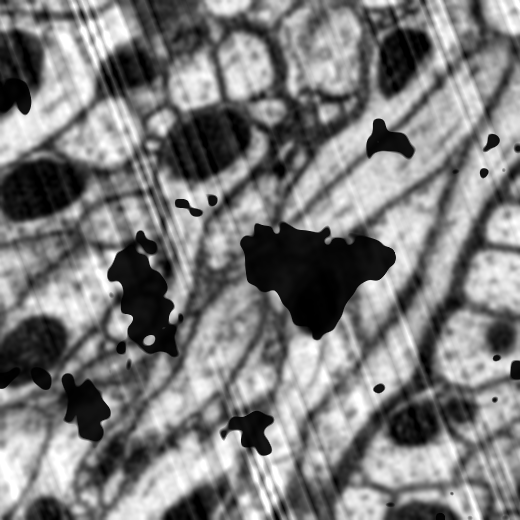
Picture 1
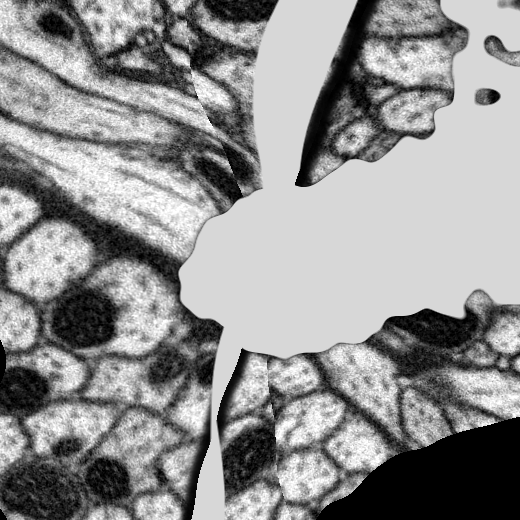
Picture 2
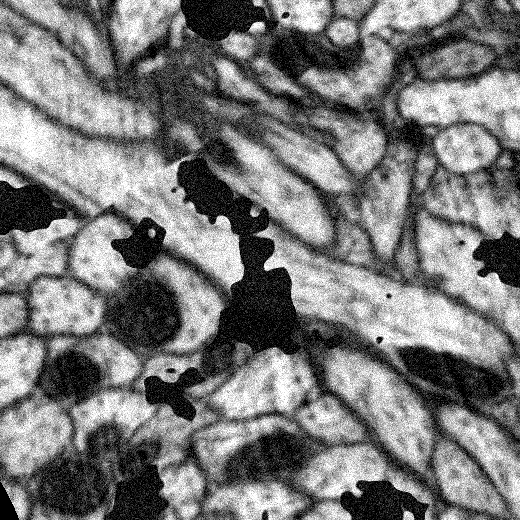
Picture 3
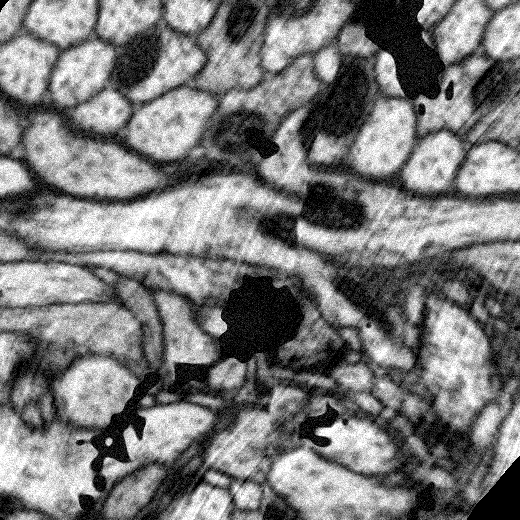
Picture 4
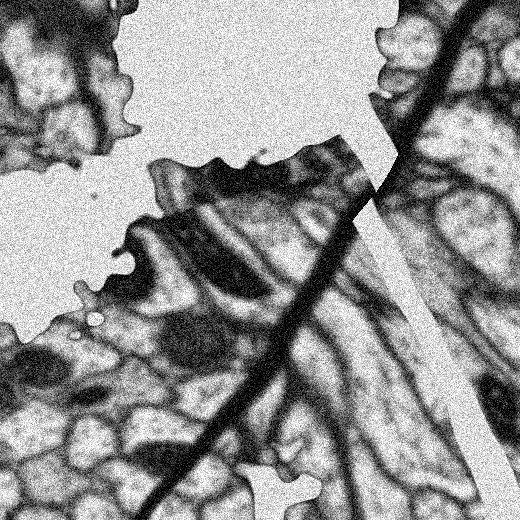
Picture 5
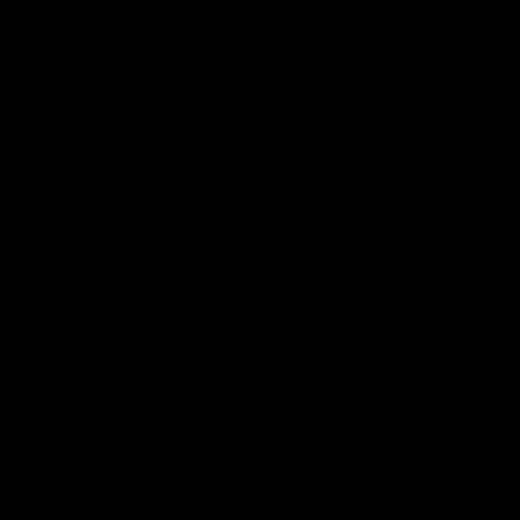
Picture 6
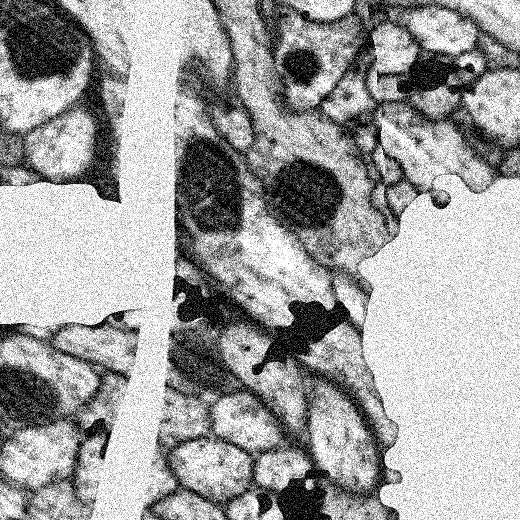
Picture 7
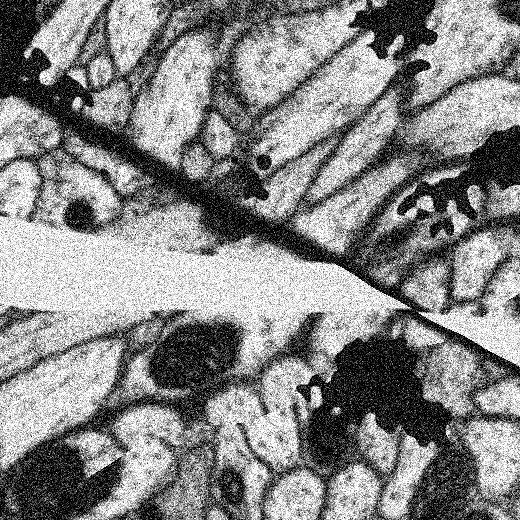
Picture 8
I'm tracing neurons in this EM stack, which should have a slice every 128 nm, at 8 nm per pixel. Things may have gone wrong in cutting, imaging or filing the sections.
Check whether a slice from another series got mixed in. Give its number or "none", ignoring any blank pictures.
none

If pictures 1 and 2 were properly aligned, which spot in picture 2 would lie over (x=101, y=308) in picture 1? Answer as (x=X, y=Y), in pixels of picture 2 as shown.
(x=447, y=92)

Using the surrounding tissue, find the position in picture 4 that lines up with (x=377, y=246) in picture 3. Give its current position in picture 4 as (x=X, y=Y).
(x=170, y=281)

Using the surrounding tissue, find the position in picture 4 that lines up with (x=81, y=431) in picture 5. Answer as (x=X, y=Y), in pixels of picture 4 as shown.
(x=198, y=20)

